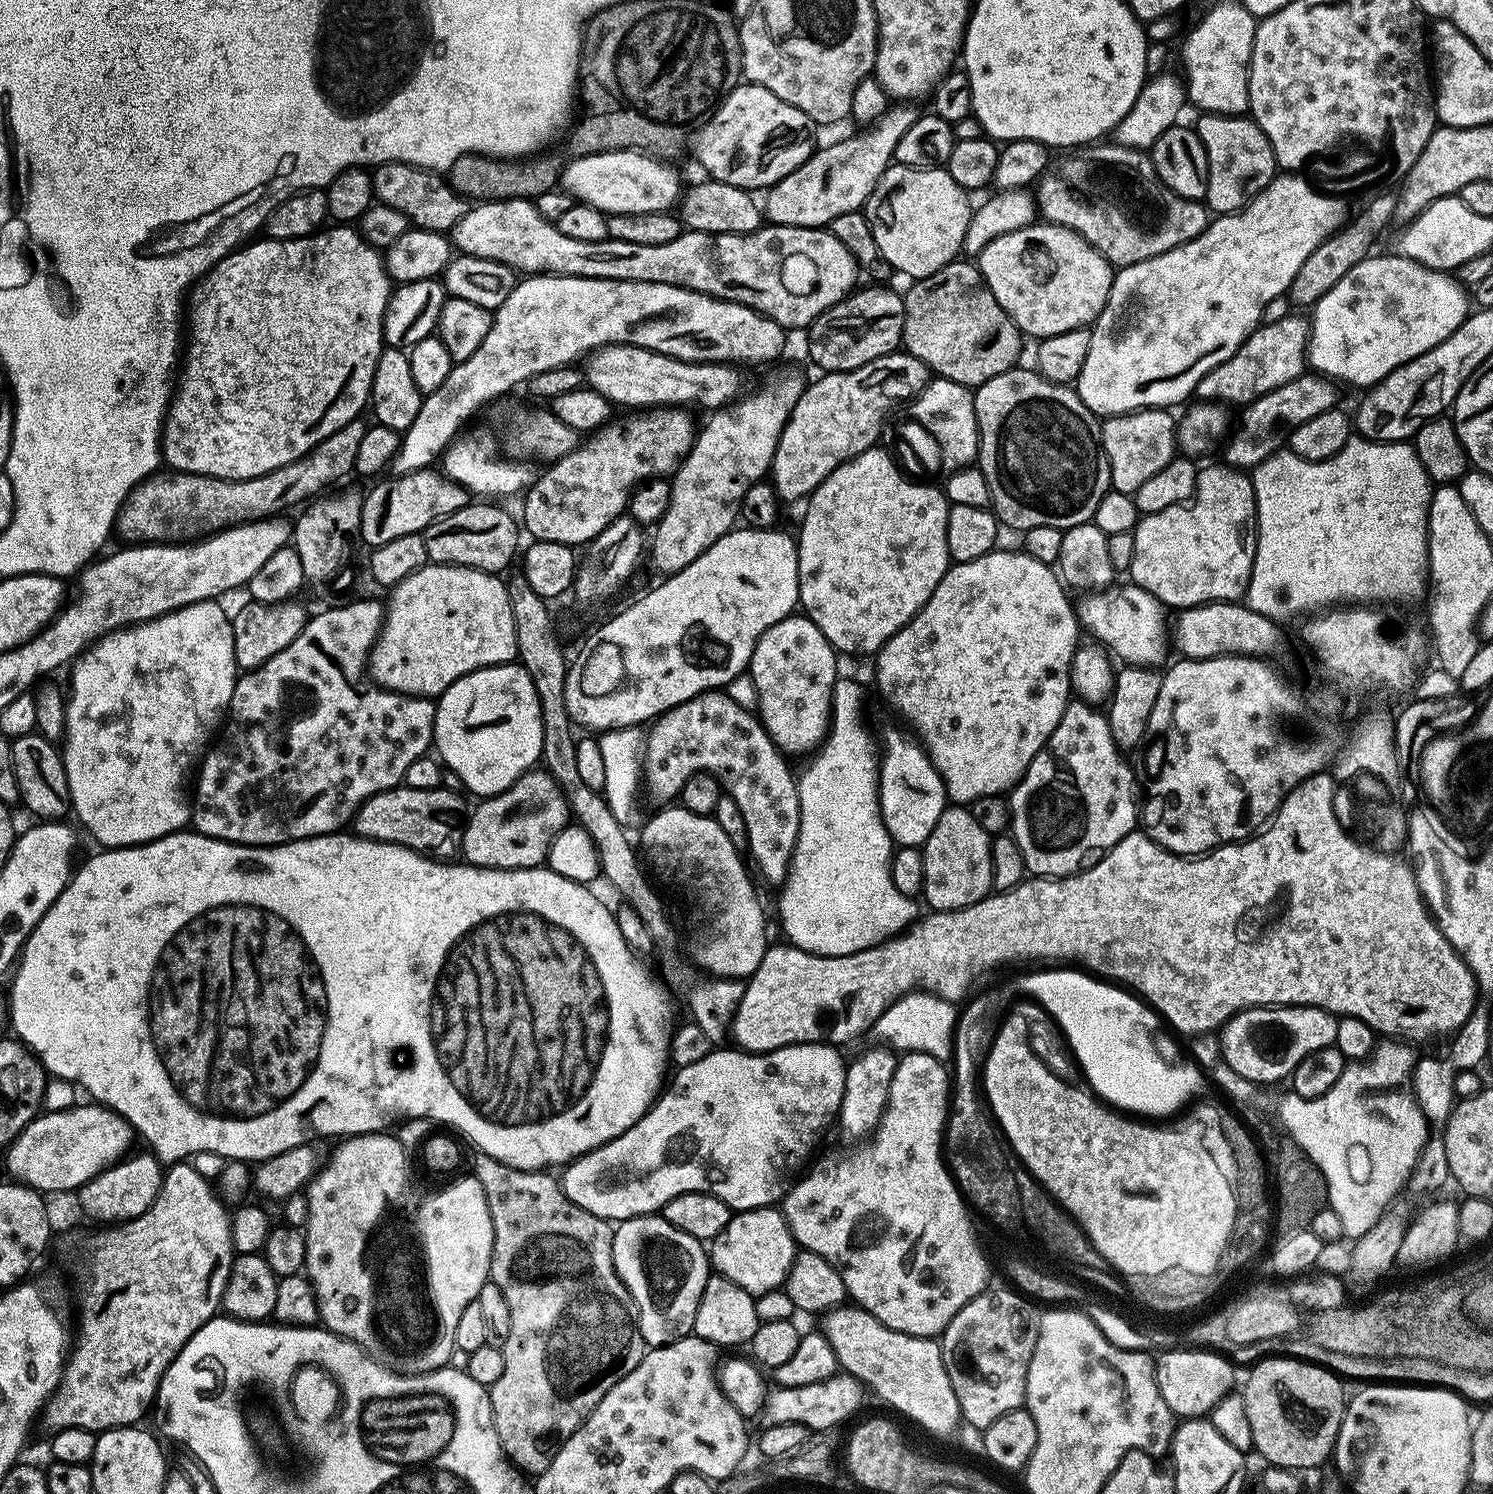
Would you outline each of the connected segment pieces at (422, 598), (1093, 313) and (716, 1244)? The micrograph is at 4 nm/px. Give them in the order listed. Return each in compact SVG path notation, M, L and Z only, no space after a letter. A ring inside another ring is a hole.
M431 562L424 565L424 567L417 570L402 578L400 582L395 584L395 586L391 589L392 592L388 596L388 604L386 600L386 607L382 612L382 623L380 625L380 631L376 637L375 643L372 645L367 657L366 657L366 672L369 672L370 675L373 676L375 683L377 685L383 686L387 691L397 693L405 698L439 698L451 684L454 682L458 682L458 678L462 678L463 676L468 676L472 672L477 672L480 668L492 668L496 664L506 664L517 659L518 653L516 650L516 623L514 622L514 614L510 610L510 598L508 597L508 586L507 583L503 579L501 579L499 575L483 572L482 570L478 570L477 568L460 568L457 564L433 564Z
M1033 222L1027 224L1022 230L1014 230L1010 234L994 238L994 242L987 244L987 246L978 253L978 267L985 283L989 286L989 290L993 292L994 298L1001 304L1002 310L1010 316L1022 333L1028 336L1029 334L1036 336L1035 338L1066 334L1067 332L1075 331L1076 328L1088 328L1095 324L1098 317L1100 317L1100 311L1103 310L1108 301L1110 286L1112 285L1112 278L1114 275L1113 265L1108 263L1108 259L1106 259L1093 244L1086 242L1084 238L1077 234L1072 228L1067 228L1061 224L1054 224L1051 222Z
M769 1206L766 1208L752 1208L748 1212L736 1212L735 1215L733 1215L732 1220L728 1223L728 1225L719 1232L718 1235L716 1235L715 1240L711 1241L710 1244L710 1264L713 1269L719 1275L725 1276L726 1278L730 1278L730 1282L734 1282L738 1286L742 1286L746 1289L747 1292L751 1292L753 1294L759 1294L761 1292L775 1292L777 1289L781 1287L781 1284L783 1283L783 1277L784 1277L784 1268L786 1262L786 1256L784 1260L784 1252L791 1253L794 1248L794 1241L792 1238L792 1231L788 1228L788 1224L785 1223L783 1220L783 1217L781 1216L781 1213L779 1211L775 1212L775 1207Z

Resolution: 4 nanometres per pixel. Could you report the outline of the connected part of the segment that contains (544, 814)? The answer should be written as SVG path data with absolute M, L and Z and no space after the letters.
M536 766L520 775L514 783L497 796L481 799L476 809L471 809L464 826L462 856L477 868L534 868L548 859L548 851L556 835L569 827L568 798L560 783L543 767Z

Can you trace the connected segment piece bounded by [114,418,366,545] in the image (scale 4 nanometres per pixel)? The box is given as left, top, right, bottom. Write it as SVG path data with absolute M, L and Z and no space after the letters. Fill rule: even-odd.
M360 418L351 420L342 426L342 430L318 442L318 446L314 446L305 456L258 478L219 480L213 476L194 476L190 472L175 470L169 471L169 476L147 476L120 505L114 521L115 531L120 531L121 538L126 540L124 542L175 545L177 542L196 542L208 538L234 524L263 520L279 513L287 500L303 505L331 489L335 480L353 475L358 458L358 442L362 442L366 427L365 421L362 421Z

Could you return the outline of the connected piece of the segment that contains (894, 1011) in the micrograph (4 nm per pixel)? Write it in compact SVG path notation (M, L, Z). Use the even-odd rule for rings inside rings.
M917 990L889 1006L880 1016L878 1028L889 1036L891 1047L901 1053L921 1052L941 1062L948 1062L954 1056L953 1037L956 1035L958 1021L956 1008L953 1001L942 1000L939 996Z

